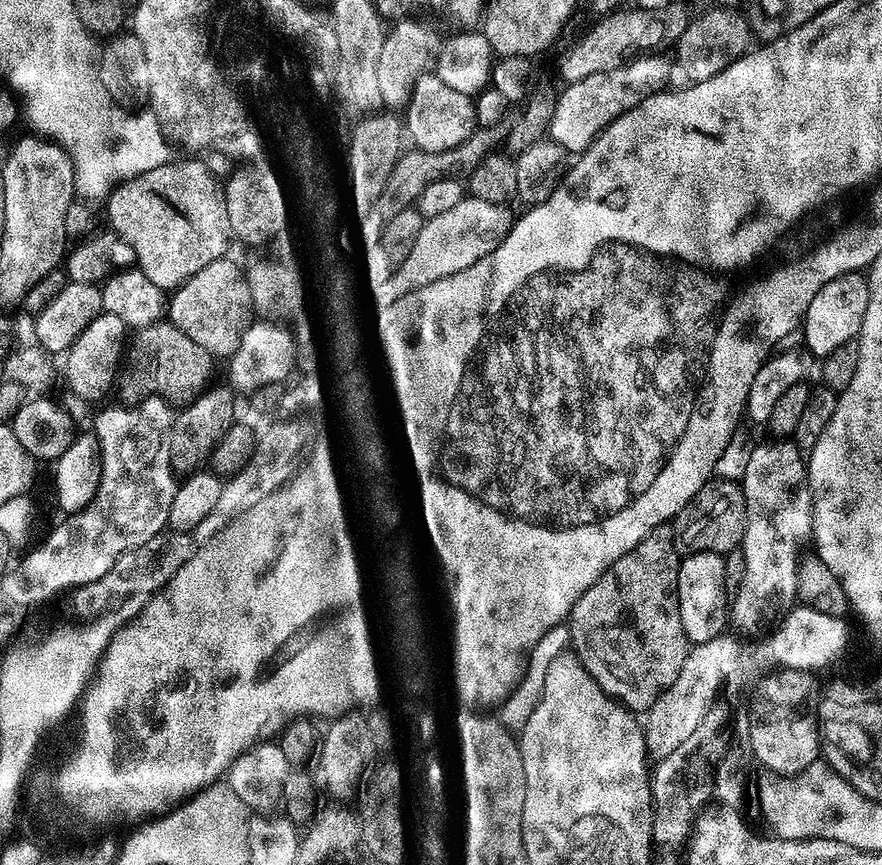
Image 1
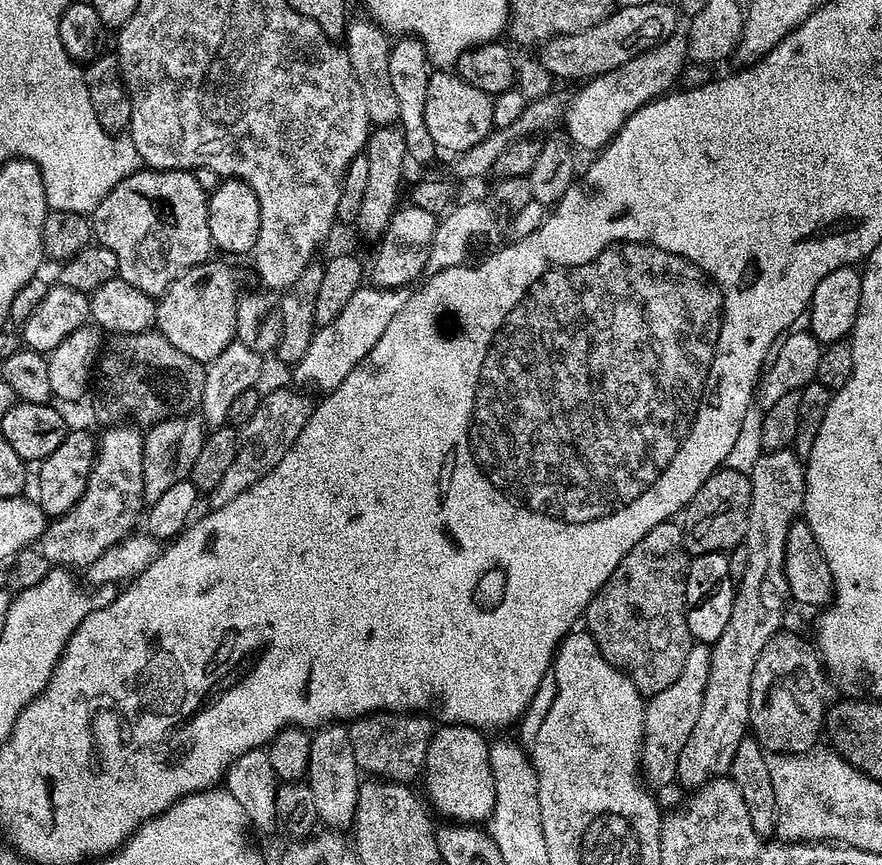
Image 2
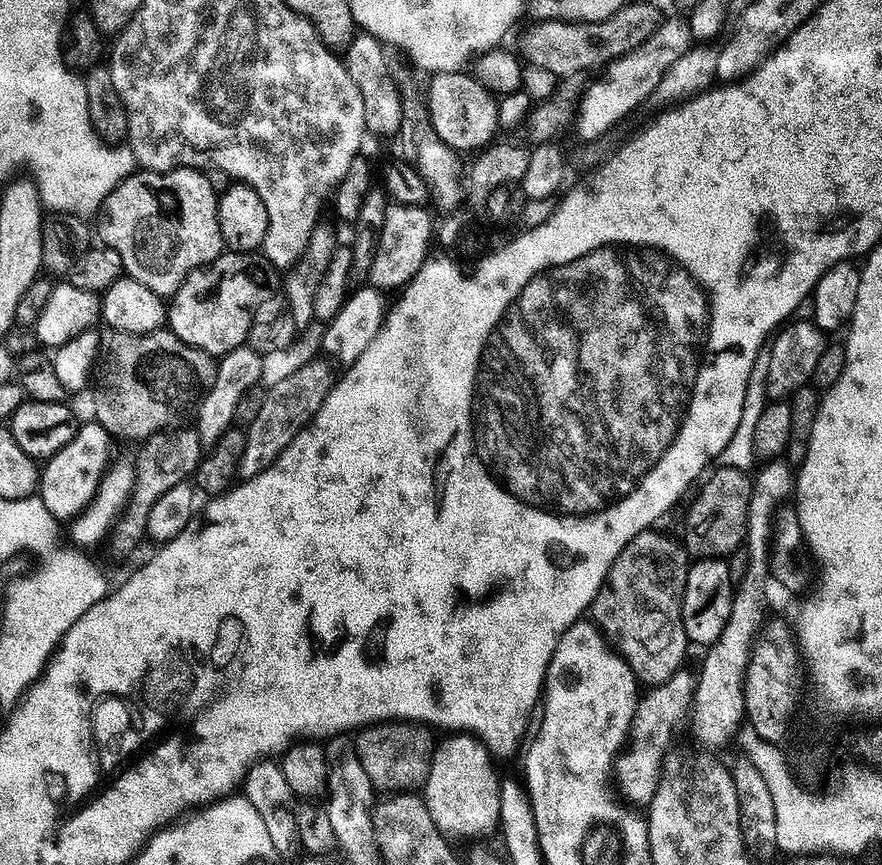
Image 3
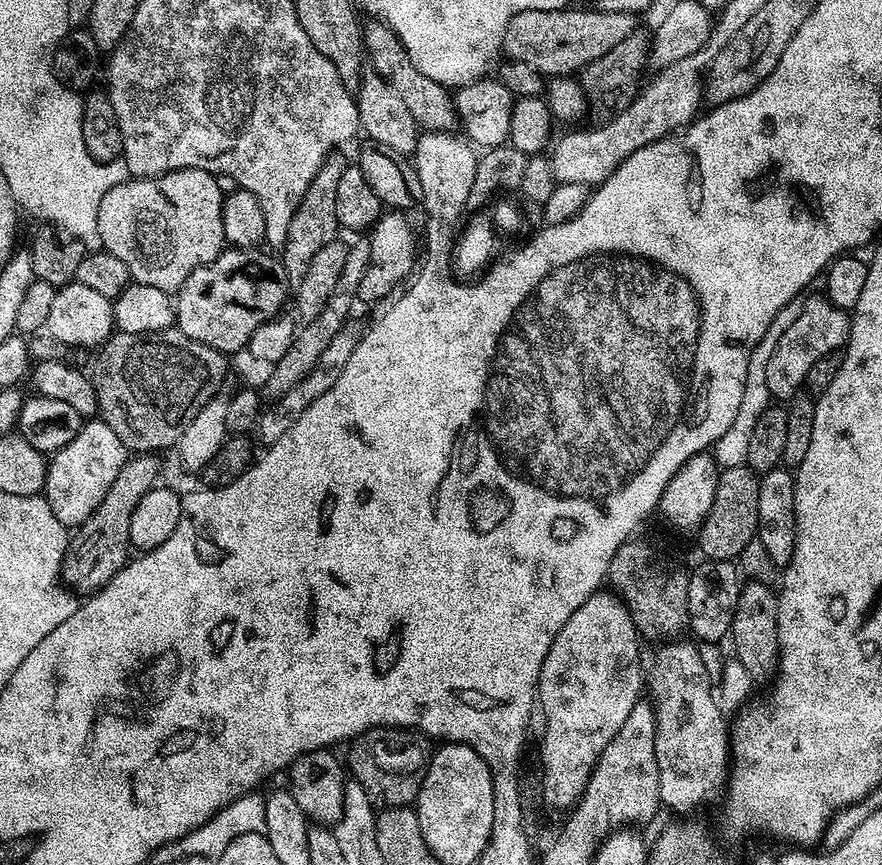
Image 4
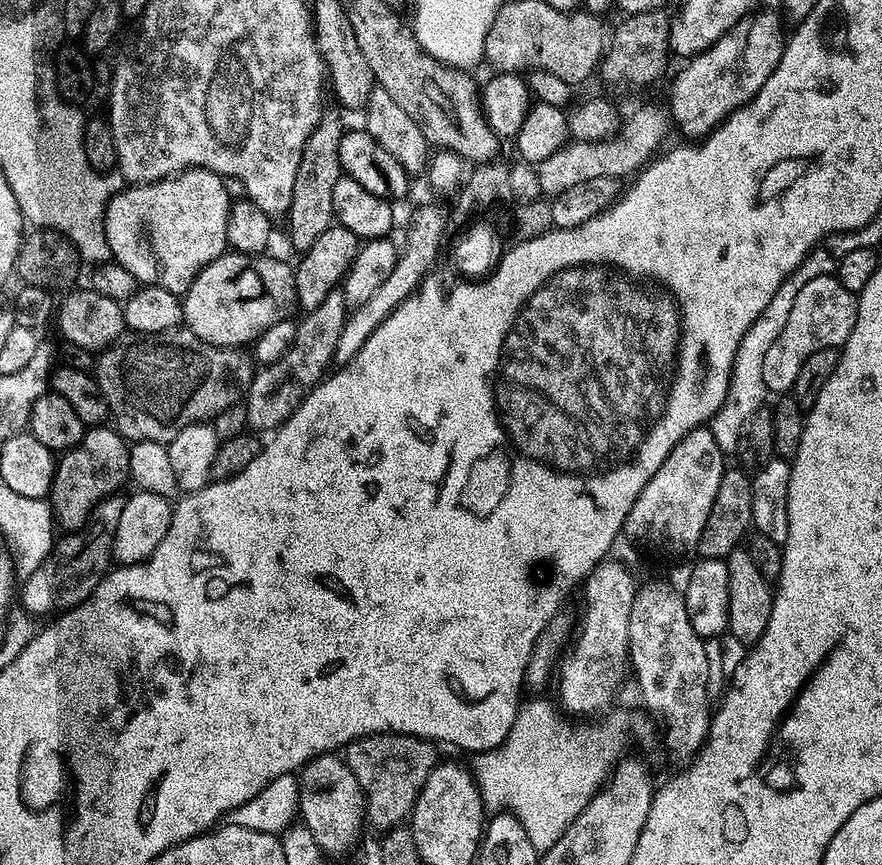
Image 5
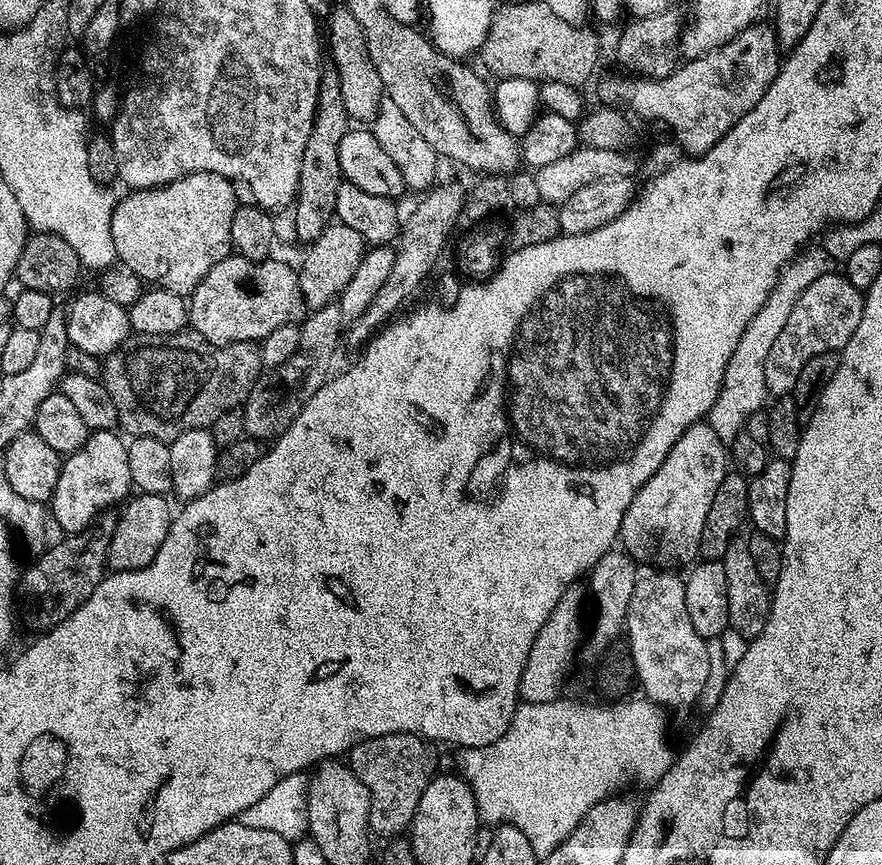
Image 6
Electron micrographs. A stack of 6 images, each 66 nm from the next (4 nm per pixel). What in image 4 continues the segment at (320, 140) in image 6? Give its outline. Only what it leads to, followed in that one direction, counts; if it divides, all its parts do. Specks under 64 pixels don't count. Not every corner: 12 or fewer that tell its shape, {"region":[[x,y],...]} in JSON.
{"region":[[325,161],[296,208],[280,253],[300,284],[314,254],[337,239],[343,169]]}

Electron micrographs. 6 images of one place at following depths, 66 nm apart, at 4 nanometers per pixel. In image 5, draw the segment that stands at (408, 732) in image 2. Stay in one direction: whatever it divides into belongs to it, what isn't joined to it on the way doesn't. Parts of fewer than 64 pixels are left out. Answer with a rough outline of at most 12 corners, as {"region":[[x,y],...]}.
{"region":[[376,732],[347,745],[367,823],[403,825],[438,763],[433,741]]}

